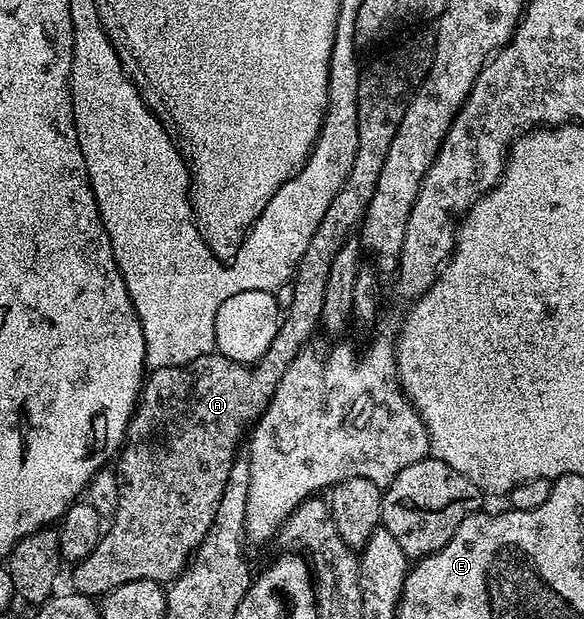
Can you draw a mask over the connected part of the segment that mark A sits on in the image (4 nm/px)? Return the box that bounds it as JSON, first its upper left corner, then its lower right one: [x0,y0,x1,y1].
[71,31,435,598]

